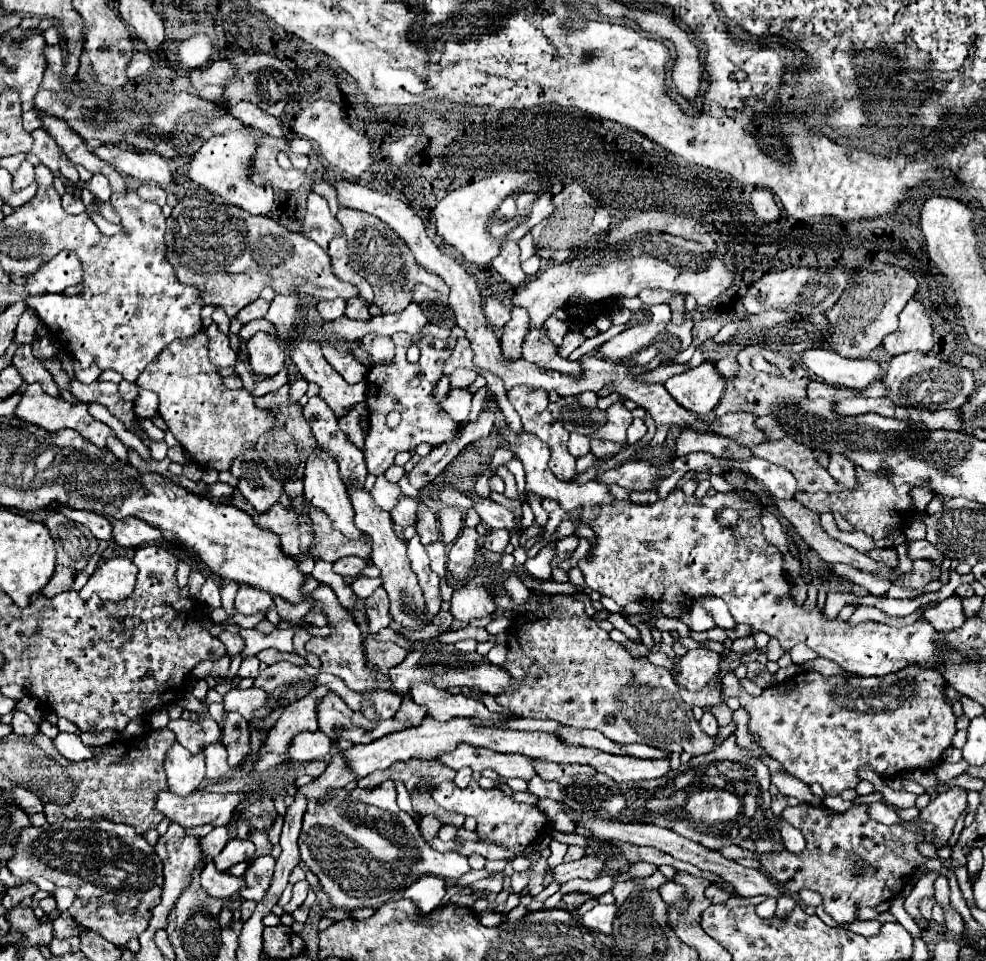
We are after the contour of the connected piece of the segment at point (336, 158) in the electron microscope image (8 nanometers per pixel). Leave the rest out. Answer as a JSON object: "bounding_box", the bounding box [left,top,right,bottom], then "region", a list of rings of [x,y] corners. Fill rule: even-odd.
{"bounding_box":[292,100,372,178],"region":[[[316,100],[312,102],[306,110],[300,112],[300,116],[296,118],[292,130],[296,136],[300,138],[308,138],[312,142],[316,142],[316,148],[318,152],[332,164],[336,166],[338,170],[346,172],[348,176],[354,176],[358,178],[370,164],[372,164],[372,146],[370,146],[370,140],[368,136],[362,136],[358,134],[342,116],[342,106],[340,104],[332,104],[328,100]]]}

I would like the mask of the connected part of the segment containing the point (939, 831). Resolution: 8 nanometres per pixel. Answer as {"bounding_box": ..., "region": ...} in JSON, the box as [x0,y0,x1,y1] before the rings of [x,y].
{"bounding_box":[922,788,966,846],"region":[[[954,788],[954,790],[946,790],[942,794],[938,794],[924,810],[922,810],[922,818],[926,822],[936,824],[936,840],[934,846],[944,846],[948,842],[948,838],[952,836],[952,828],[960,816],[960,812],[966,806],[966,790],[964,788]]]}

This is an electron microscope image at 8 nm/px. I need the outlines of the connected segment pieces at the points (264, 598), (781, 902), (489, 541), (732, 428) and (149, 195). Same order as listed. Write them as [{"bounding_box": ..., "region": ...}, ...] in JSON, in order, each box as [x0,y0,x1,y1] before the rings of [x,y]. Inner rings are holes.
[{"bounding_box":[236,586,274,616],"region":[[[240,586],[238,594],[236,594],[236,610],[238,612],[252,616],[252,614],[266,614],[272,608],[274,608],[274,602],[268,592],[252,588],[252,586]]]},{"bounding_box":[775,894,796,920],"region":[[[784,894],[777,900],[777,908],[775,914],[782,920],[785,920],[790,912],[796,908],[796,900]]]},{"bounding_box":[484,530,508,552],"region":[[[490,530],[490,534],[486,536],[486,542],[484,542],[484,546],[492,552],[502,552],[506,548],[506,544],[508,544],[506,530]]]},{"bounding_box":[708,412,766,448],"region":[[[746,412],[724,414],[724,416],[714,418],[710,422],[708,432],[730,438],[730,440],[738,442],[740,446],[752,448],[752,446],[758,446],[758,444],[762,444],[766,440],[766,436],[760,430],[756,430],[754,420],[756,420],[756,416],[746,414]]]},{"bounding_box":[136,184,166,206],"region":[[[142,184],[136,192],[138,192],[138,196],[142,200],[156,202],[158,206],[164,206],[166,204],[166,192],[160,186],[156,186],[156,184]]]}]

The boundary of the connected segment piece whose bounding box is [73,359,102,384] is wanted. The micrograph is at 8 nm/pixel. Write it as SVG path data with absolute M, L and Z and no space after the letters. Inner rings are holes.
M76 359L73 360L75 363L74 365L75 377L84 384L91 384L92 382L96 381L100 374L102 373L102 370L99 369L95 364L91 365L88 368L83 369L80 365L78 365Z

